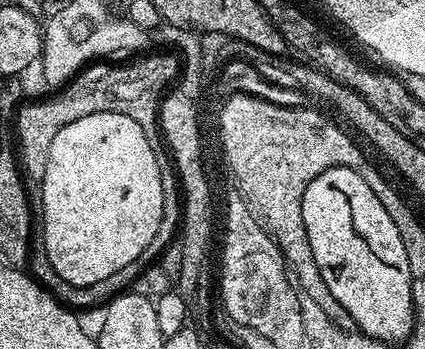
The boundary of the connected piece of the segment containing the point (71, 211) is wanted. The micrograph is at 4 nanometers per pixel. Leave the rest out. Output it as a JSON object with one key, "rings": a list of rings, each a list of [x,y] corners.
{"rings":[[[113,112],[78,116],[61,123],[60,128],[51,133],[46,147],[46,174],[38,195],[44,203],[42,235],[50,266],[58,278],[76,288],[102,282],[102,278],[110,278],[110,274],[122,270],[122,266],[130,266],[130,262],[150,246],[150,238],[154,238],[158,222],[162,222],[164,195],[158,156],[134,118]]]}

